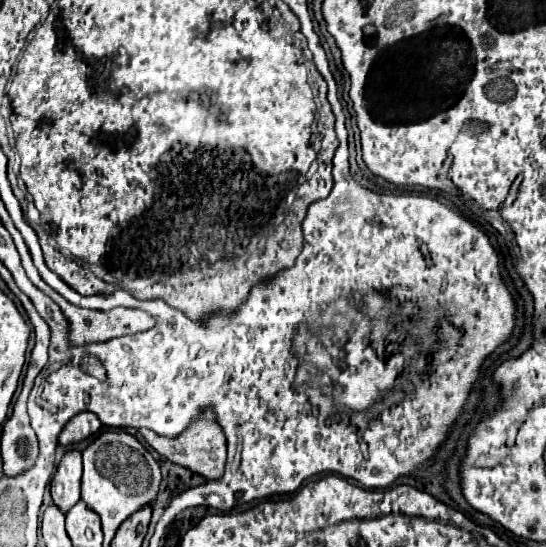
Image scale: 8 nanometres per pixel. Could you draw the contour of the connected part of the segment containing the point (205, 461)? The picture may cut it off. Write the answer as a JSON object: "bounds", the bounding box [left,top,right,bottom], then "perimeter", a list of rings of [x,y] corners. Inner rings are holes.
{"bounds":[140,411,226,479],"perimeter":[[[206,411],[200,419],[196,419],[192,423],[192,427],[188,427],[188,431],[184,431],[184,435],[180,435],[180,439],[164,439],[148,429],[140,429],[140,435],[144,437],[144,441],[154,447],[164,459],[190,469],[192,473],[202,475],[204,479],[220,479],[224,475],[224,463],[226,463],[226,439],[218,427],[218,423],[212,419],[212,411]]]}

